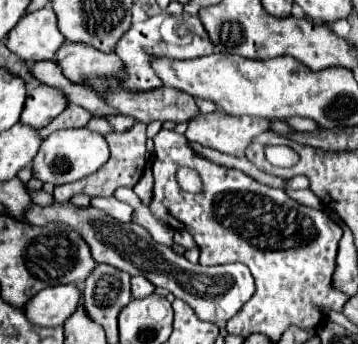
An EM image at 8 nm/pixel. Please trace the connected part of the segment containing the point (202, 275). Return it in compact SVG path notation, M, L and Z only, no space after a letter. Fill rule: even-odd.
M55 202L51 206L33 204L33 206L27 206L23 220L33 226L43 226L53 220L69 224L91 246L93 258L97 262L111 264L123 272L129 272L131 276L137 276L141 266L141 274L151 284L155 284L157 288L169 290L175 298L185 300L201 320L213 322L219 328L225 328L227 320L239 312L239 308L253 296L253 290L255 290L253 276L245 264L225 264L225 266L213 266L213 268L191 264L185 256L175 254L169 246L155 242L143 226L121 224L93 206L79 208L71 202Z

